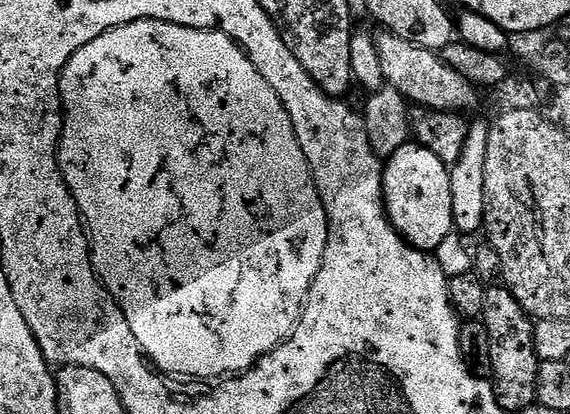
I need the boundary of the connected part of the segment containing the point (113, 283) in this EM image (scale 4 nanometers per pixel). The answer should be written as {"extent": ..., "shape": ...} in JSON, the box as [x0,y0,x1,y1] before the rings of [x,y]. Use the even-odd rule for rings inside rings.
{"extent":[56,20,328,381],"shape":[[[154,20],[134,21],[110,29],[106,33],[102,33],[102,37],[94,37],[94,41],[90,41],[90,45],[78,49],[78,53],[74,53],[70,57],[70,61],[64,66],[64,72],[60,75],[59,84],[64,128],[60,131],[60,150],[56,153],[56,162],[60,164],[64,183],[70,189],[76,207],[80,210],[83,222],[86,224],[86,234],[92,248],[92,268],[96,271],[96,277],[100,279],[104,290],[111,295],[112,300],[122,309],[122,313],[132,330],[132,335],[138,341],[140,350],[150,360],[151,366],[165,376],[181,375],[184,379],[216,379],[215,381],[220,381],[225,377],[249,371],[255,365],[256,360],[261,359],[263,355],[270,353],[277,345],[285,343],[292,336],[292,331],[300,321],[300,314],[304,311],[304,303],[308,299],[310,285],[314,281],[314,277],[318,277],[318,269],[322,265],[322,257],[328,240],[328,218],[324,213],[324,206],[320,200],[312,170],[302,153],[302,145],[298,145],[298,137],[294,133],[290,113],[286,113],[278,94],[274,93],[272,87],[251,64],[250,57],[247,56],[246,52],[226,33],[208,29],[183,28],[182,25]]]}

